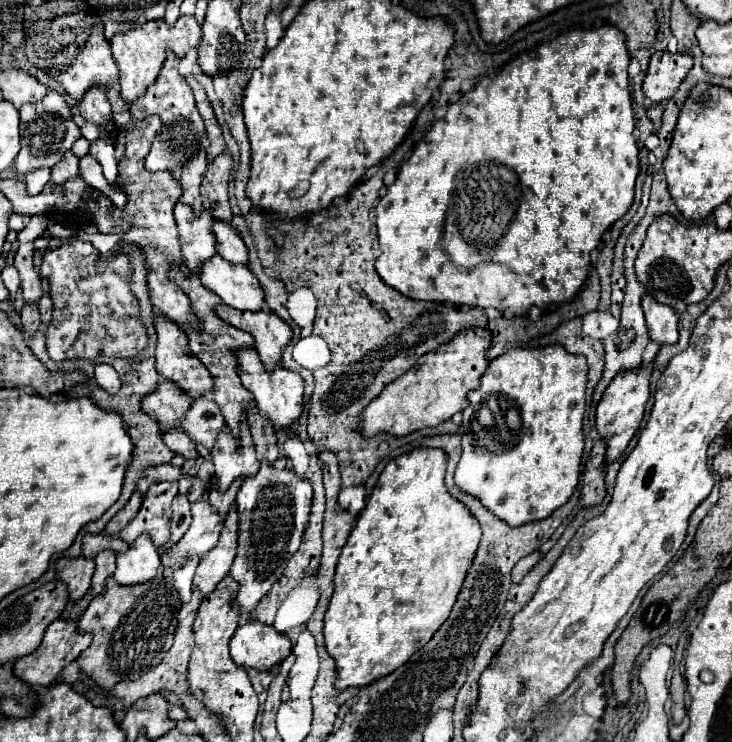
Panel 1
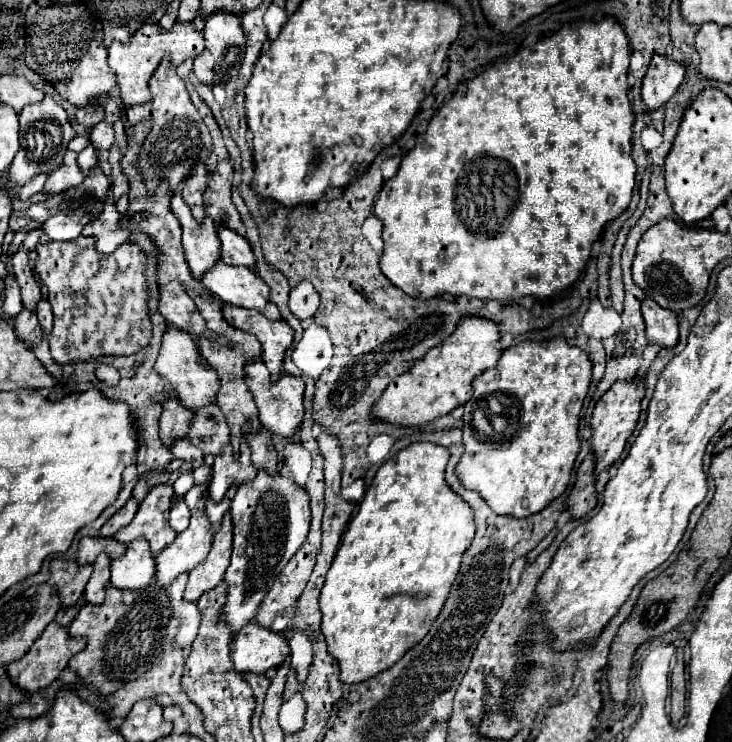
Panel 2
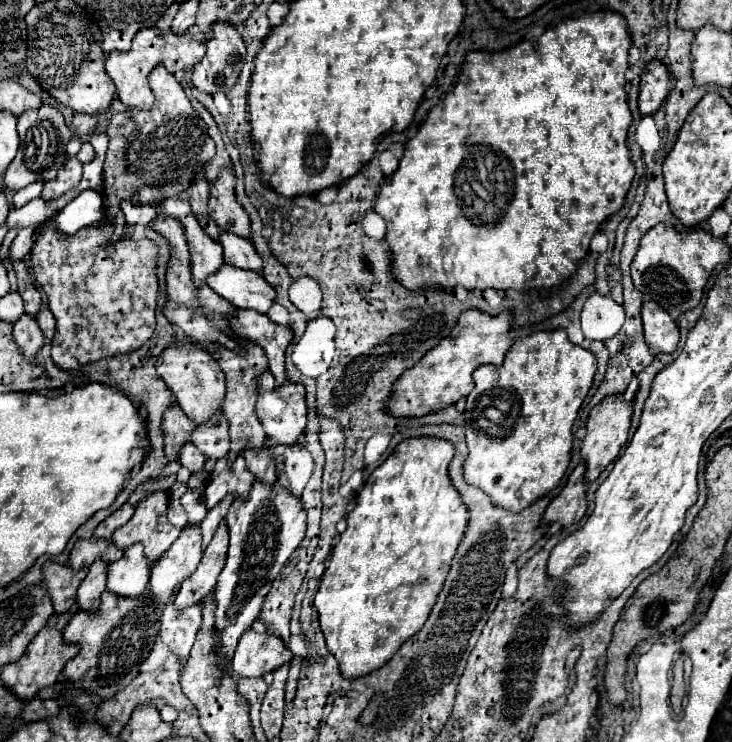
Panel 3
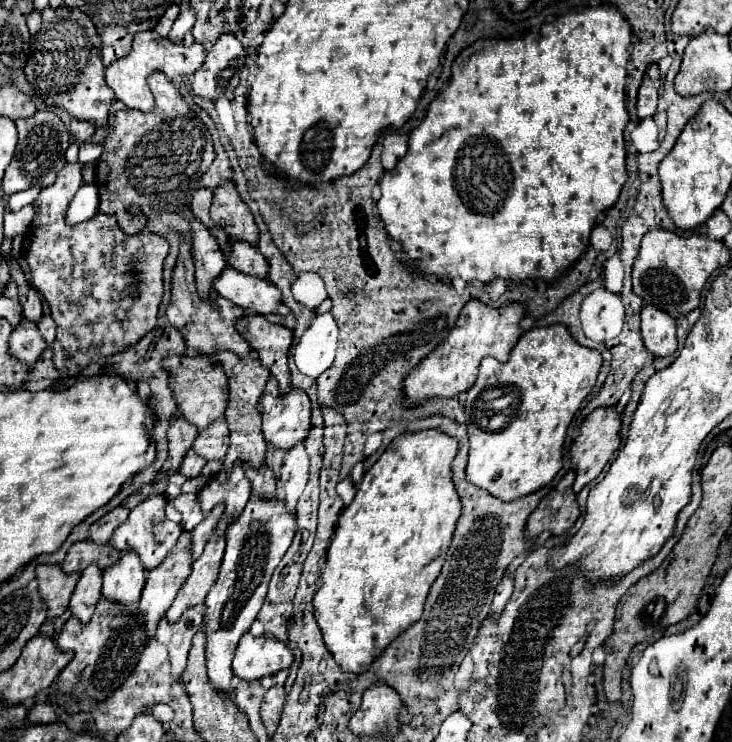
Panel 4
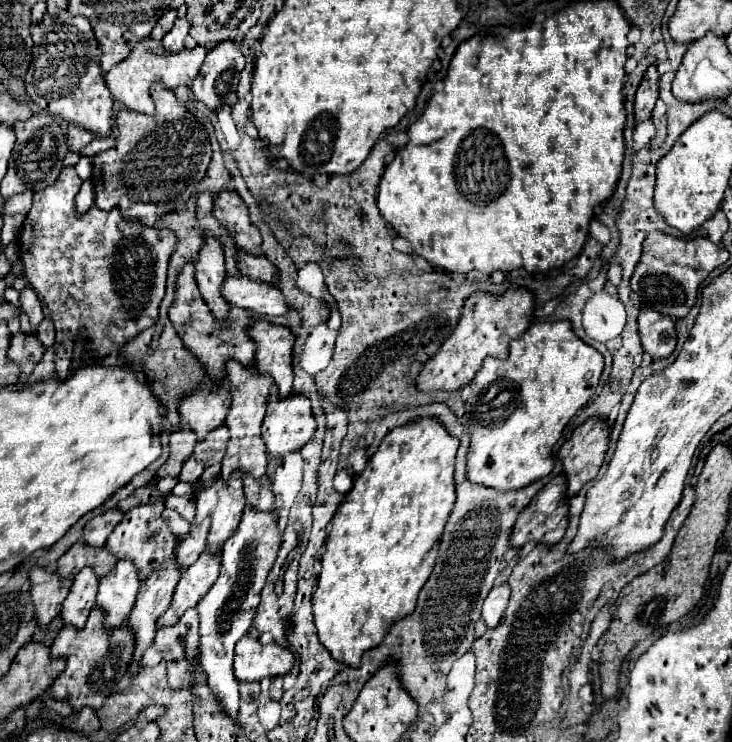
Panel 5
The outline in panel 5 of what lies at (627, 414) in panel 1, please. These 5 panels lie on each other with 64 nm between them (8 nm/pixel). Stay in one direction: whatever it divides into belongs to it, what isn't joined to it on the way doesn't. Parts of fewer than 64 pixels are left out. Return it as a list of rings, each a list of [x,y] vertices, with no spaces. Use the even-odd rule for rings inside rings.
[[[588,420],[578,426],[568,442],[558,448],[558,460],[562,462],[566,476],[566,496],[572,498],[580,492],[580,488],[590,482],[604,460],[604,452],[608,448],[608,434],[604,420]]]

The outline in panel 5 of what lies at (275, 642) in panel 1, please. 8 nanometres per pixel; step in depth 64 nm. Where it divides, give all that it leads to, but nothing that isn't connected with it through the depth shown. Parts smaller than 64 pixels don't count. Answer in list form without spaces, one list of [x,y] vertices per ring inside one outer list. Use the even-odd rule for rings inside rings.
[[[244,636],[236,644],[234,674],[240,682],[260,682],[262,678],[284,676],[292,670],[294,656],[278,644],[260,644],[252,636]]]

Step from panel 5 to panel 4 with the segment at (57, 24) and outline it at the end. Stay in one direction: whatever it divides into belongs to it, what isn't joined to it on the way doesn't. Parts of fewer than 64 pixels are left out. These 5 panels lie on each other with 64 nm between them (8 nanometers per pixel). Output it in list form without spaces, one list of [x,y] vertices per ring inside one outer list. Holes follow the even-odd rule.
[[[64,4],[56,10],[46,8],[44,12],[32,12],[28,16],[28,28],[30,28],[30,40],[32,40],[32,52],[26,64],[26,80],[36,92],[36,98],[44,102],[46,106],[58,106],[66,110],[72,118],[84,120],[90,124],[98,124],[98,128],[104,128],[108,124],[108,114],[110,106],[114,100],[112,88],[106,86],[104,82],[104,66],[102,66],[102,42],[96,34],[96,28],[92,20],[80,12],[80,10],[68,10]]]

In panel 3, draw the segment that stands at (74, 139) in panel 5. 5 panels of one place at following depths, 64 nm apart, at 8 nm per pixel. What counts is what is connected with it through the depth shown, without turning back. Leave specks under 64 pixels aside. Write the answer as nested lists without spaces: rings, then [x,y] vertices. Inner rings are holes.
[[[74,114],[74,134],[80,138],[88,138],[96,130],[96,116]]]

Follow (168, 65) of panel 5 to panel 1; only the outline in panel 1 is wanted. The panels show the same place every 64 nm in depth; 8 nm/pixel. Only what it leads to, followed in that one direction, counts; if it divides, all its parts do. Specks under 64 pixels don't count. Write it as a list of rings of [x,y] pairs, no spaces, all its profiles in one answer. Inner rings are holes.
[[[180,16],[174,26],[168,26],[164,20],[152,20],[140,28],[126,32],[124,36],[116,34],[110,40],[110,44],[112,44],[112,54],[116,60],[116,66],[120,70],[120,88],[122,88],[120,94],[124,98],[124,102],[132,104],[140,96],[144,96],[146,88],[156,80],[168,52],[174,52],[178,58],[182,58],[182,56],[186,56],[188,50],[198,50],[200,24],[196,22],[194,16]]]

